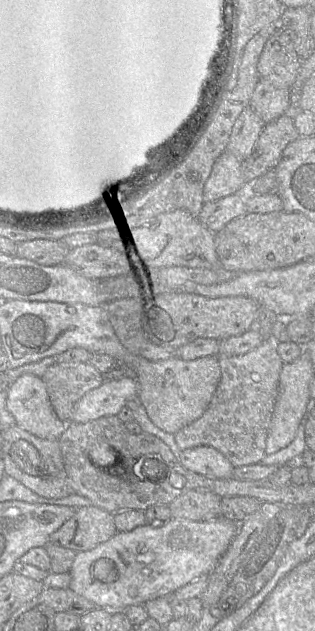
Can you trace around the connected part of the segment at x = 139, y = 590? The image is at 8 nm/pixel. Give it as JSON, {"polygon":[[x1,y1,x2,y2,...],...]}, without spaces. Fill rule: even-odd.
{"polygon":[[218,517,210,521,171,518,162,524,146,524,132,531,117,532,95,548,76,553,69,571,69,589,93,602,96,607,109,610,124,610,131,605,143,605,149,600,169,597,180,587,202,575,209,575,237,531,238,523]]}

